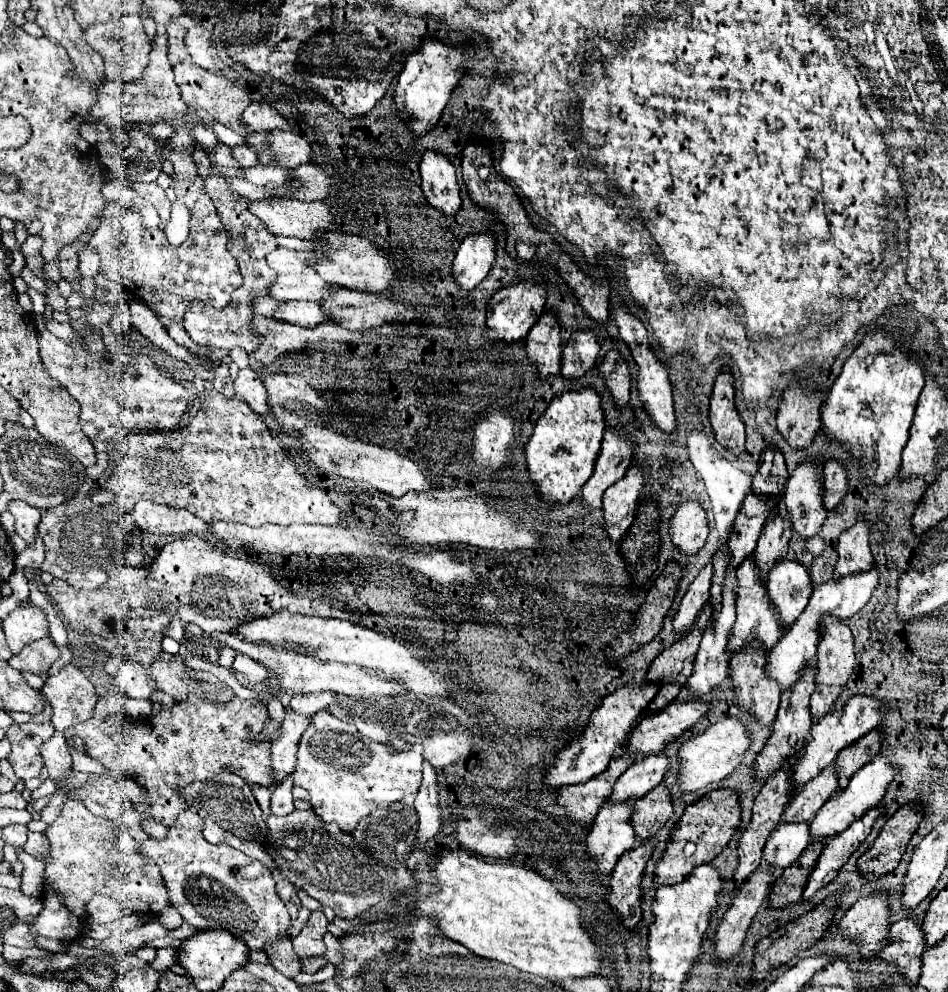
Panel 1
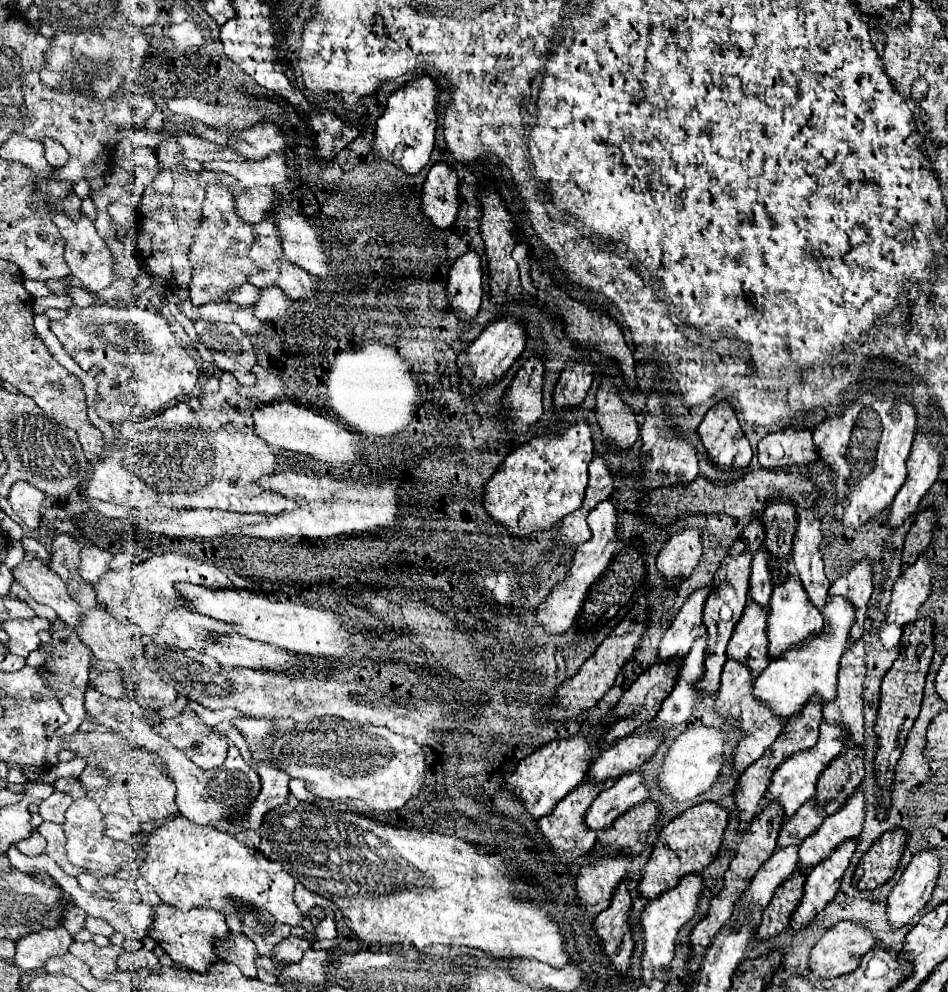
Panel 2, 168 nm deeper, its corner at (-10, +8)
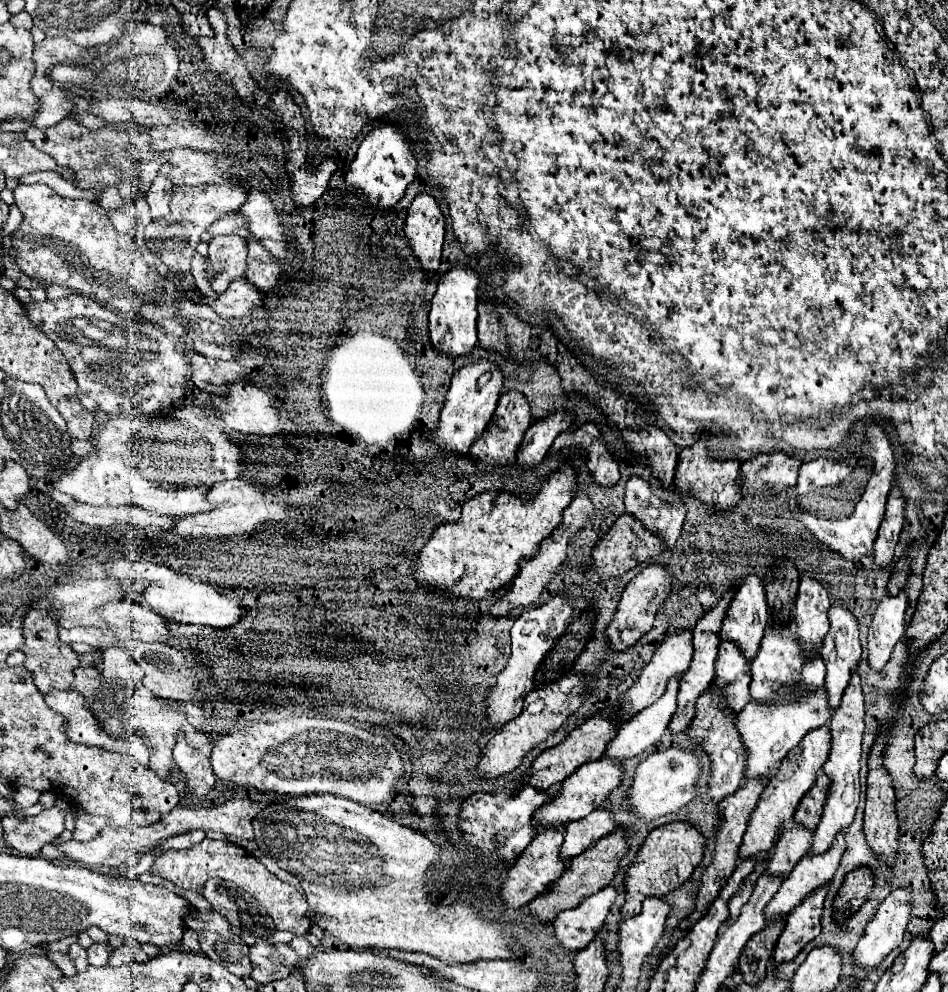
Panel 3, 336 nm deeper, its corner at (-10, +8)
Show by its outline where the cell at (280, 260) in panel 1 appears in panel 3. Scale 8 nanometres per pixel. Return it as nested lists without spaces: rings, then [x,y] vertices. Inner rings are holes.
[[[216,236],[210,242],[210,250],[208,250],[208,268],[216,270],[216,278],[210,282],[214,292],[224,292],[228,288],[228,284],[232,282],[232,278],[240,278],[244,276],[244,266],[246,266],[246,240],[240,236]]]

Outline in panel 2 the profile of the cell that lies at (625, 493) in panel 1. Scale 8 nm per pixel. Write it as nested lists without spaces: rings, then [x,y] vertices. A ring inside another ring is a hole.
[[[608,498],[604,502],[598,504],[598,508],[594,508],[590,514],[588,514],[588,524],[590,524],[590,530],[592,530],[592,538],[584,544],[580,544],[576,548],[576,554],[574,554],[574,562],[572,562],[572,568],[570,568],[570,574],[566,580],[562,580],[560,584],[556,584],[556,588],[552,590],[552,594],[546,598],[544,604],[538,606],[538,612],[536,612],[536,622],[546,630],[546,632],[552,632],[552,634],[558,634],[558,632],[566,632],[572,622],[576,620],[576,616],[580,614],[580,608],[590,592],[590,586],[606,572],[606,568],[610,566],[612,562],[612,556],[616,552],[616,548],[620,546],[620,540],[618,540],[618,530],[616,530],[616,524],[618,524],[618,502],[614,498]]]

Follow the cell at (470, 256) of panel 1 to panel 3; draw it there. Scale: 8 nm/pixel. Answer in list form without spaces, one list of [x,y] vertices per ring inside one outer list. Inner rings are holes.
[[[452,268],[438,280],[438,290],[432,298],[432,310],[430,310],[430,342],[432,348],[440,354],[448,356],[462,356],[470,354],[478,342],[476,338],[476,306],[478,306],[478,286],[480,278],[470,268]]]

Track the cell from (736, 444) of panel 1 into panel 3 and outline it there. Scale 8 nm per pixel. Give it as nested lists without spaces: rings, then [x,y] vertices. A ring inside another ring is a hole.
[[[702,434],[700,440],[692,448],[684,448],[680,452],[676,474],[674,474],[676,490],[682,496],[690,494],[696,502],[714,508],[714,512],[734,510],[740,502],[740,494],[736,492],[736,476],[740,472],[740,462],[738,460],[726,460],[726,462],[712,460],[706,452],[706,442],[708,442],[708,434]]]

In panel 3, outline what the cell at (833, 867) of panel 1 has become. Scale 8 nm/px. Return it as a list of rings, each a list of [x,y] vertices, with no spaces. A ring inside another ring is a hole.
[[[828,884],[824,888],[812,892],[786,918],[786,926],[774,948],[772,966],[780,966],[784,962],[794,960],[800,954],[800,950],[820,934],[820,914],[822,914],[826,892],[828,892]]]

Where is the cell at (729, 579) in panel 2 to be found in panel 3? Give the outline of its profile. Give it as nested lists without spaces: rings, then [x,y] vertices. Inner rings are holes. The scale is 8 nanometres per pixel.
[[[736,588],[734,590],[728,590],[716,608],[712,608],[708,614],[704,614],[704,618],[698,620],[698,624],[694,626],[692,630],[692,644],[694,644],[694,658],[692,658],[692,664],[690,668],[682,674],[680,678],[680,688],[678,688],[678,708],[668,724],[668,730],[672,734],[680,734],[688,728],[688,724],[692,722],[692,714],[694,714],[694,704],[696,700],[700,698],[700,694],[704,694],[712,682],[712,668],[714,668],[714,662],[716,662],[716,652],[718,652],[718,644],[720,644],[720,636],[716,636],[716,632],[720,632],[720,620],[724,620],[724,608],[728,608],[728,600],[734,596]]]

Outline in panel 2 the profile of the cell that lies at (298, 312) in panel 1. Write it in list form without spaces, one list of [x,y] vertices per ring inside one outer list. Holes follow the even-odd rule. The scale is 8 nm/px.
[[[278,287],[260,288],[260,299],[255,303],[255,316],[260,320],[278,319],[288,314],[292,300]]]

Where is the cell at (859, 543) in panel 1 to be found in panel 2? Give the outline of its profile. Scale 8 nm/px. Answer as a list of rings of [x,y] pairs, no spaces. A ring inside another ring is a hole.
[[[862,558],[852,564],[848,572],[838,576],[838,580],[830,586],[830,594],[840,594],[848,596],[856,604],[856,624],[852,626],[852,638],[860,638],[864,630],[864,614],[866,614],[866,604],[872,594],[872,560]]]

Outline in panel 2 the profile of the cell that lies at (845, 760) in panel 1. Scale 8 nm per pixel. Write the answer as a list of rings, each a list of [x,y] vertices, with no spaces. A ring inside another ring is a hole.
[[[864,746],[848,748],[822,772],[816,788],[816,800],[828,814],[838,812],[848,800],[848,796],[858,788],[862,778],[864,778]]]

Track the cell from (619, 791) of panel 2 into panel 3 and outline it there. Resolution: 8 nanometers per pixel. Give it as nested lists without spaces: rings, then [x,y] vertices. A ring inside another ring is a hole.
[[[602,804],[596,812],[584,816],[584,820],[568,824],[566,838],[560,848],[560,858],[564,860],[564,864],[568,864],[574,856],[584,854],[588,848],[592,848],[592,844],[596,844],[612,830],[614,830],[612,812]]]

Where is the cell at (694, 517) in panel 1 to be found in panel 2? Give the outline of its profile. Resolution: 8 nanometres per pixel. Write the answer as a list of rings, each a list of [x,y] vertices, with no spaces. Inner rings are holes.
[[[698,526],[684,528],[670,536],[658,554],[658,570],[664,574],[668,586],[676,580],[688,578],[702,558],[702,530]]]

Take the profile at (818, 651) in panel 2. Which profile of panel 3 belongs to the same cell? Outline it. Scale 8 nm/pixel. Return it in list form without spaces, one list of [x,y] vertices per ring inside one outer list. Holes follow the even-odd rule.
[[[826,690],[816,692],[816,696],[808,696],[804,704],[772,704],[772,708],[760,708],[758,704],[746,704],[744,712],[736,716],[734,726],[740,734],[740,740],[744,744],[744,750],[748,754],[746,758],[746,780],[760,780],[760,778],[772,778],[778,774],[778,768],[784,760],[784,756],[800,744],[802,736],[808,734],[814,728],[824,726],[830,720],[832,712],[826,704]]]

